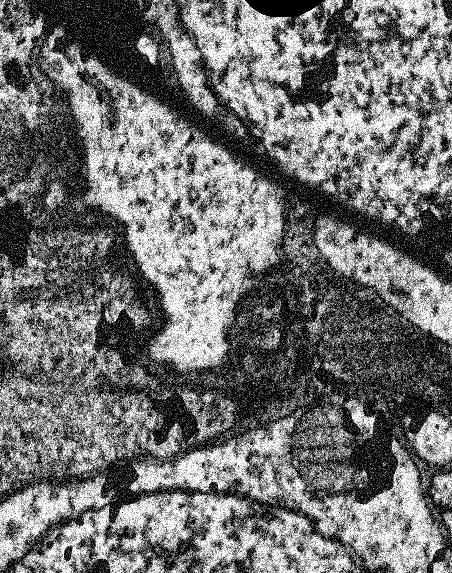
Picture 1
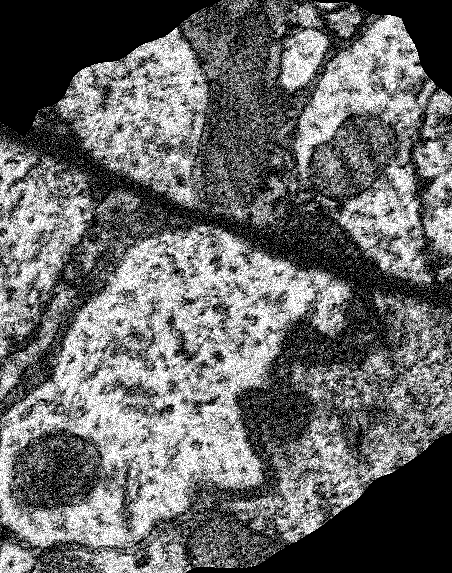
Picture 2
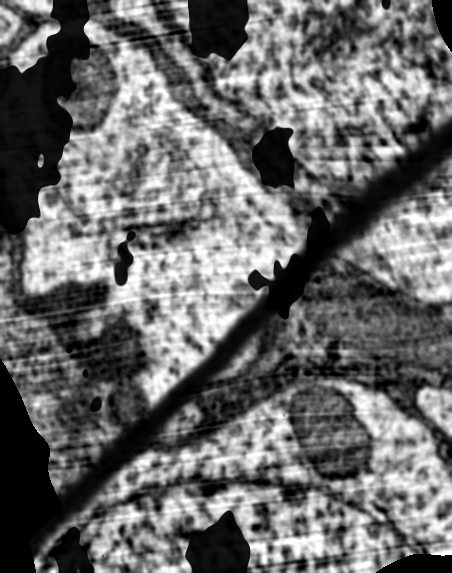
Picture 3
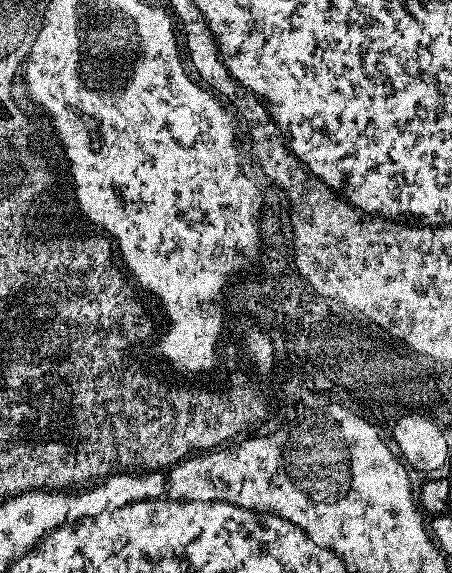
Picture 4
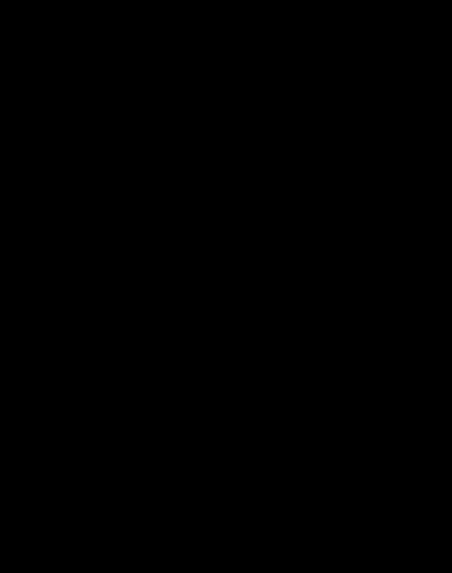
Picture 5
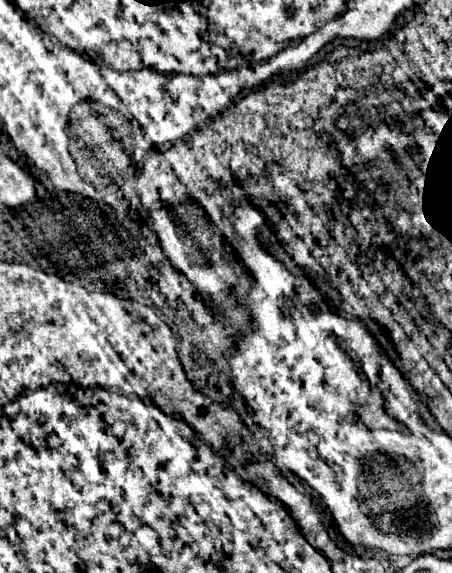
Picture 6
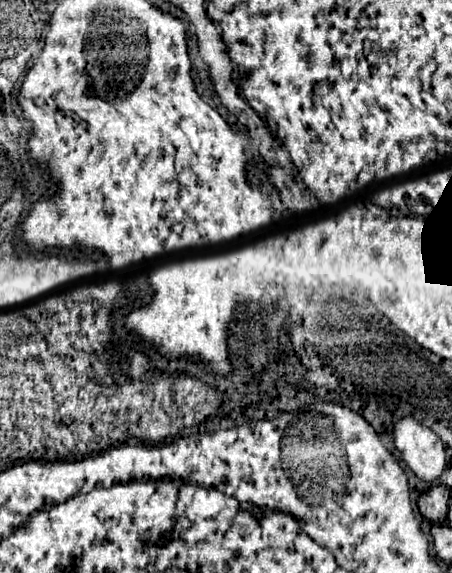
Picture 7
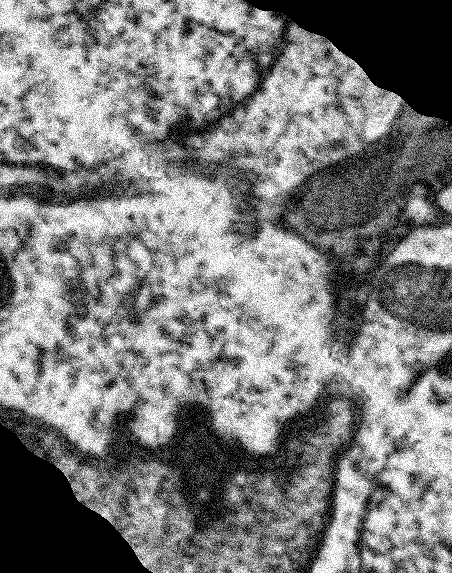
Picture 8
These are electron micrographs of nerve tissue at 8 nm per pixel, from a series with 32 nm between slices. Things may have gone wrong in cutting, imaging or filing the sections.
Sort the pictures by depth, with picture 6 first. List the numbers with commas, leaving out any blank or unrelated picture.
6, 4, 1, 7, 2, 3, 8

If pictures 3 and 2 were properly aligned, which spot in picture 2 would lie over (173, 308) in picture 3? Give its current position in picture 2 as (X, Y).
(256, 321)

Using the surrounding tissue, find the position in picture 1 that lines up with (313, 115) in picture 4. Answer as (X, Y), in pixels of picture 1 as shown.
(296, 138)

